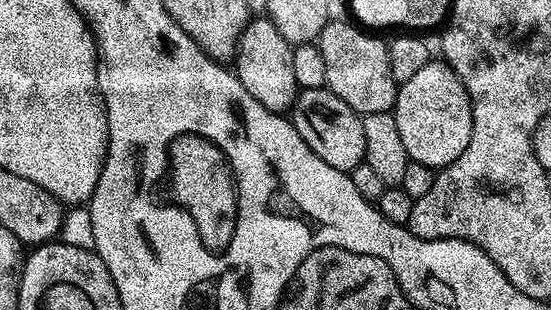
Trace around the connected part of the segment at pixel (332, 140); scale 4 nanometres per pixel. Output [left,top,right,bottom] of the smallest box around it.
[289,87,365,173]

